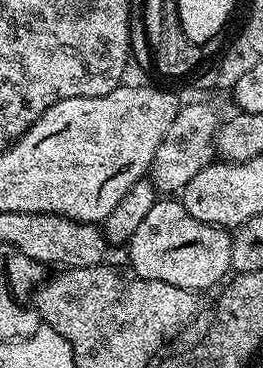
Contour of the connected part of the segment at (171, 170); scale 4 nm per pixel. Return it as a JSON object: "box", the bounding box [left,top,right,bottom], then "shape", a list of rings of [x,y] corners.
{"box":[149,101,221,194],"shape":[[[194,101],[180,108],[177,119],[173,119],[173,127],[165,131],[165,139],[161,139],[161,147],[157,147],[157,155],[153,155],[149,180],[155,184],[156,194],[182,194],[189,179],[193,179],[197,171],[209,167],[216,160],[215,132],[221,124],[221,116],[209,102]]]}

